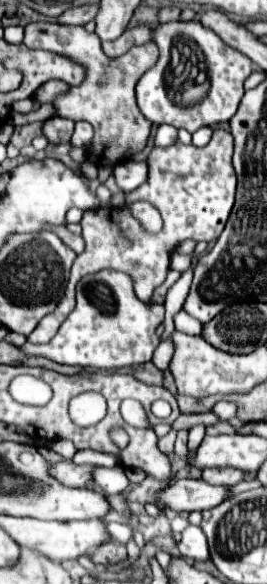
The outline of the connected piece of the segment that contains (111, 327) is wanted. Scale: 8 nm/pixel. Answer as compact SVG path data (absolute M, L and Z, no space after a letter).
M104 269L102 273L92 273L92 275L82 277L82 281L76 285L76 307L66 317L66 321L60 325L60 329L52 341L48 341L46 345L24 343L20 347L20 351L26 357L40 355L40 357L46 357L56 363L80 365L80 367L92 367L92 369L118 369L118 367L140 365L140 363L146 363L152 359L152 353L156 351L156 347L160 343L160 337L156 335L156 327L162 321L164 321L164 307L142 303L134 295L132 281L126 273Z

